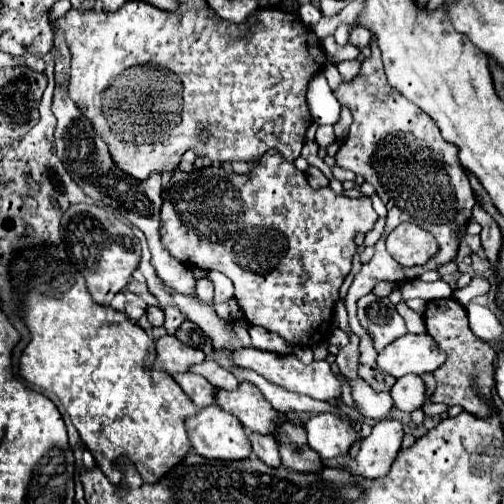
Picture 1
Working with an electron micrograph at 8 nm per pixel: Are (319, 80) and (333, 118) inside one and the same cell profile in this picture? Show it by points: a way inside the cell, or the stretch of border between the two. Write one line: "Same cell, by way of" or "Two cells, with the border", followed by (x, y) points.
Same cell, by way of (321, 99)

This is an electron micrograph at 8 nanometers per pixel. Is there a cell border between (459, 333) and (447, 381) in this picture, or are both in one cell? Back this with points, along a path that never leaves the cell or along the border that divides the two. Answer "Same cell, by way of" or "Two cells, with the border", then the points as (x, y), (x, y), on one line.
Same cell, by way of (470, 353), (463, 365)

